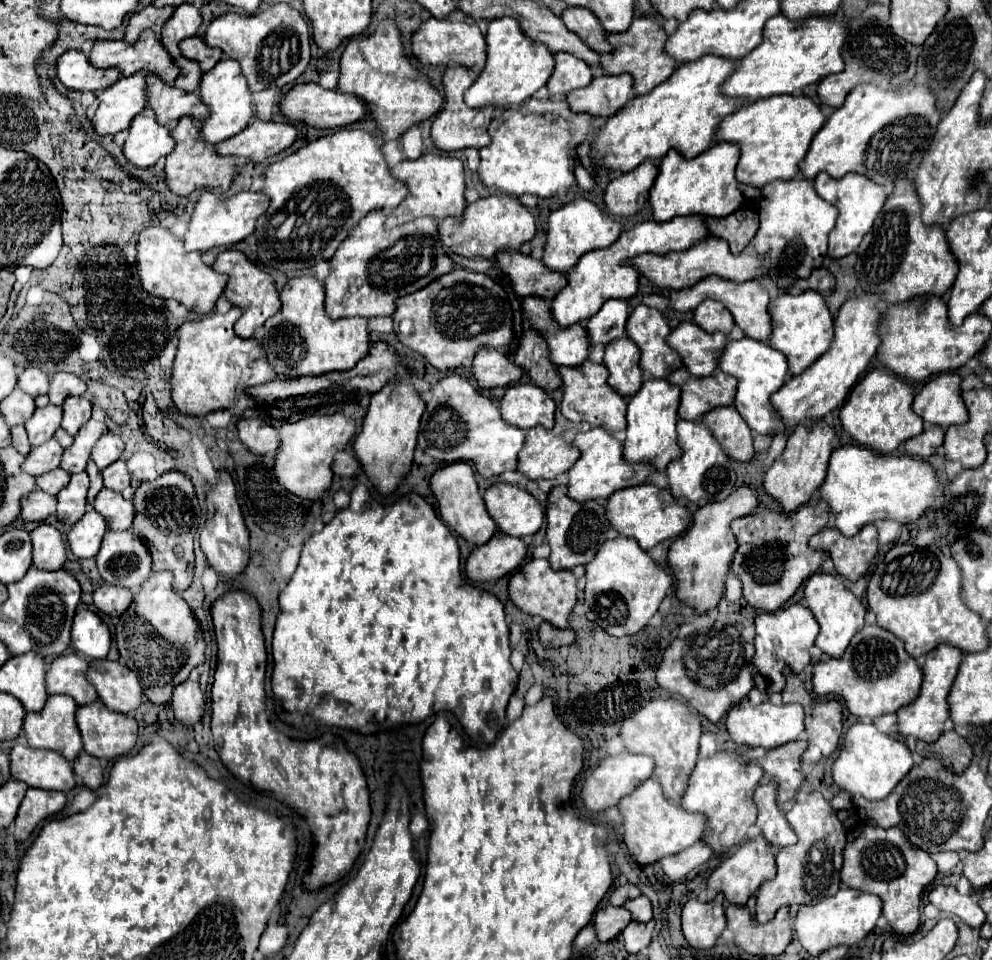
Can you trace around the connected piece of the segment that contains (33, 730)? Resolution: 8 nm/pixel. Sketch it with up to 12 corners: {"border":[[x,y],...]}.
{"border":[[49,696],[27,712],[29,746],[55,750],[69,762],[83,750],[77,704]]}

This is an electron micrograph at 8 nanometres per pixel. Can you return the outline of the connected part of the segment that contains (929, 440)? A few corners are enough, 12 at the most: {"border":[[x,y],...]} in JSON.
{"border":[[927,426],[905,442],[911,456],[929,458],[943,444],[943,428]]}

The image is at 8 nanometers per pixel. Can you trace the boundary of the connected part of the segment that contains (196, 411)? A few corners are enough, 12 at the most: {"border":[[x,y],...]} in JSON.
{"border":[[241,308],[183,322],[171,374],[179,412],[241,416],[277,372]]}

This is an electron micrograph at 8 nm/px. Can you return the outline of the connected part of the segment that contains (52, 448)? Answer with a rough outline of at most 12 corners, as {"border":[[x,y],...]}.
{"border":[[55,438],[31,448],[21,468],[41,476],[61,464],[63,446]]}

